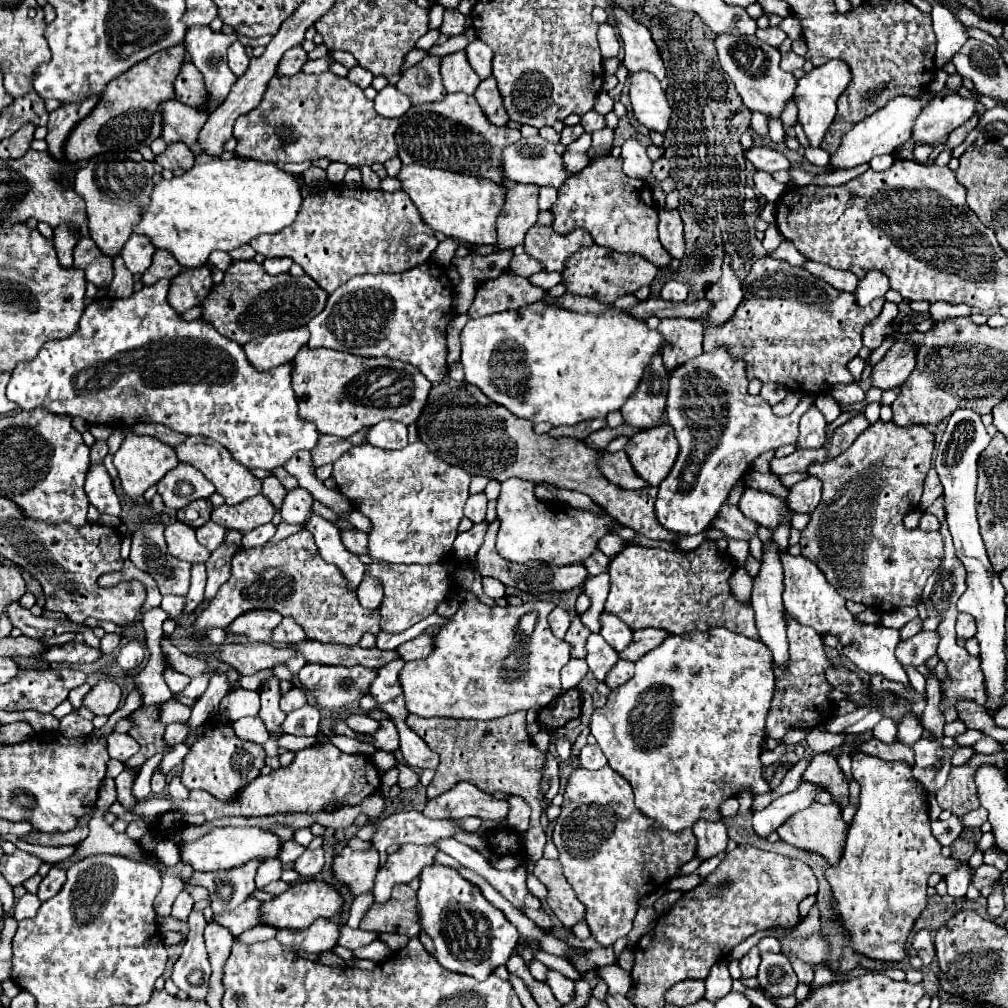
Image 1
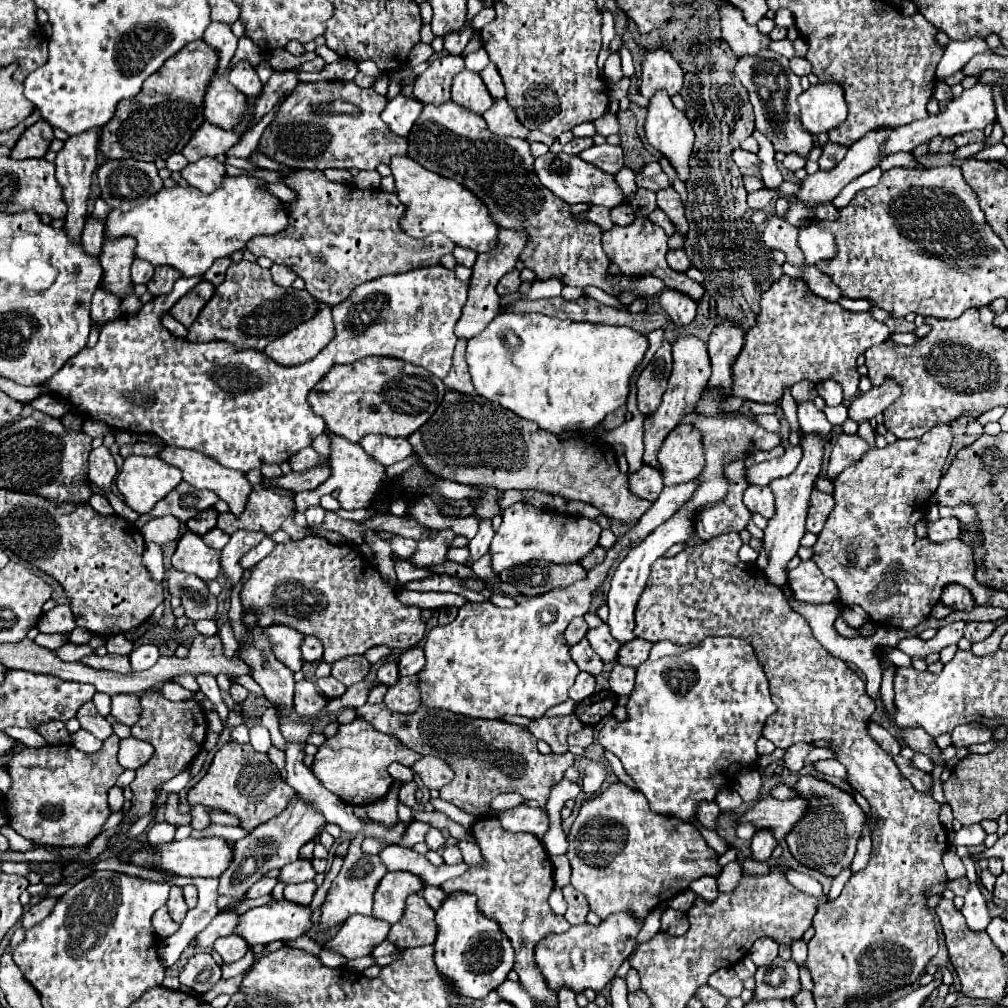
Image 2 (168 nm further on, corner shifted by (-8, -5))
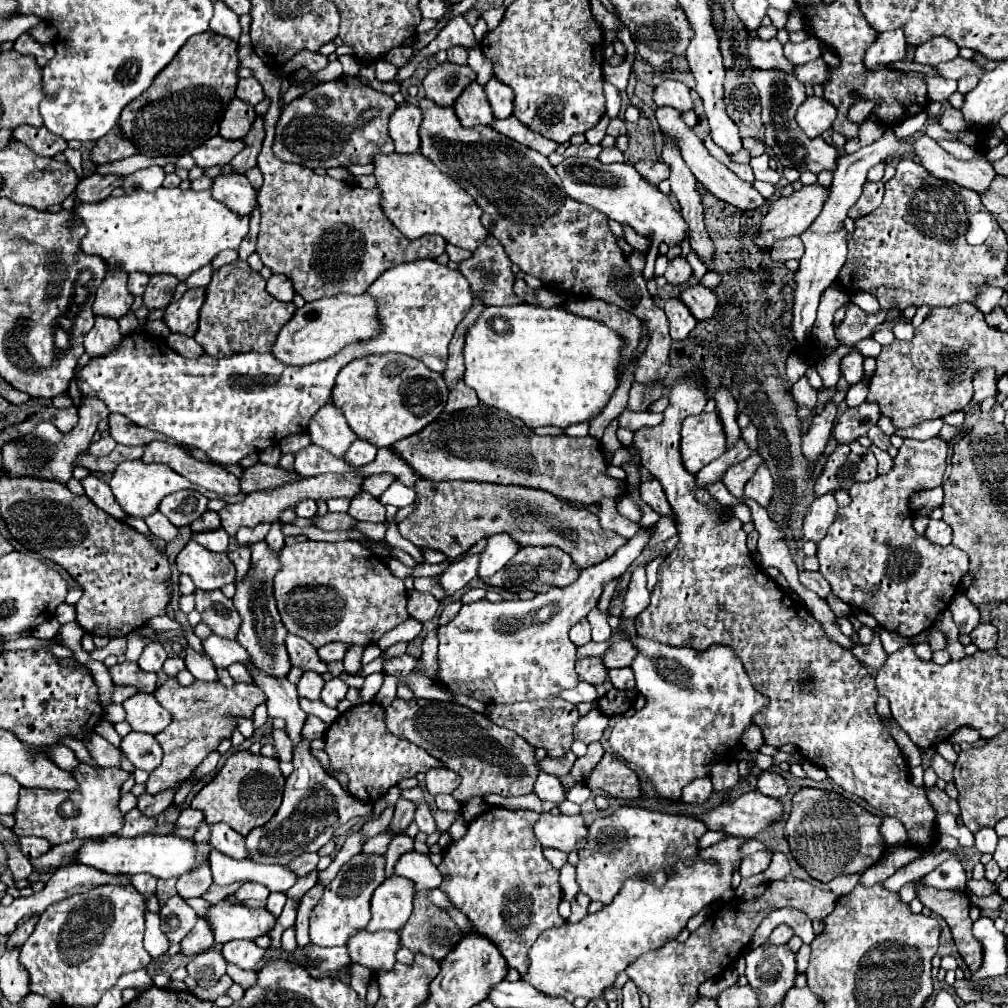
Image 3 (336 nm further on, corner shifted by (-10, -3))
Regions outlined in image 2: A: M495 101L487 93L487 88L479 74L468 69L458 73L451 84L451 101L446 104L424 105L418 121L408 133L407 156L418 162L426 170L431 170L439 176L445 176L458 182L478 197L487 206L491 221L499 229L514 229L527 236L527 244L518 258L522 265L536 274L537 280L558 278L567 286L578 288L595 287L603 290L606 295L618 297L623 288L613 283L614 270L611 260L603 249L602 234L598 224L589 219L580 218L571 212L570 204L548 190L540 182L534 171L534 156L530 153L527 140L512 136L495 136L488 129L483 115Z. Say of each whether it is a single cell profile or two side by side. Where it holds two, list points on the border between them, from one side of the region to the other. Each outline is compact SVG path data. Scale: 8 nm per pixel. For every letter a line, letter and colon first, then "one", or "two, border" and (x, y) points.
A: two, border (450, 101), (466, 109), (482, 116)

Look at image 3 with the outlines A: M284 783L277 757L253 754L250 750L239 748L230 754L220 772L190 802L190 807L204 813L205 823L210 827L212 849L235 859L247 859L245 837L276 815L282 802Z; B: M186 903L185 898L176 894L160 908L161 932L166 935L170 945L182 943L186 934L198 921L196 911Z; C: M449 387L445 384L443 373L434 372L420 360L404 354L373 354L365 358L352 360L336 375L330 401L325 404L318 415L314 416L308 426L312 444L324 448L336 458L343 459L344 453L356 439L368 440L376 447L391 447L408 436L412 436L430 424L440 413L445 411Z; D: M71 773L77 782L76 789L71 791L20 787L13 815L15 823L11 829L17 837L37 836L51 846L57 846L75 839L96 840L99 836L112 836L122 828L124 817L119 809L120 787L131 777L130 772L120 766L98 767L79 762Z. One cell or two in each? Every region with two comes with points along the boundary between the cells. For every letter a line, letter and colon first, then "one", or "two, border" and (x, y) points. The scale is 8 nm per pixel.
A: two, border (209, 824), (215, 822), (227, 823), (245, 836)
B: one
C: two, border (330, 400), (341, 412), (345, 422), (357, 438)
D: one

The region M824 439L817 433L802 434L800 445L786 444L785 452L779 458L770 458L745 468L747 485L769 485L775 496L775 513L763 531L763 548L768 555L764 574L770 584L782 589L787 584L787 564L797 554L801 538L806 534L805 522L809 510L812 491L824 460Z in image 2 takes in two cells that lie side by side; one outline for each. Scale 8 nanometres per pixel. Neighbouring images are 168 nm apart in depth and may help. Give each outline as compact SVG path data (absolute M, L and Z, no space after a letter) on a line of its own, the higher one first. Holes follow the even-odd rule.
M817 433L802 434L800 447L803 451L802 459L792 474L785 478L773 480L769 483L775 496L775 513L763 531L763 548L768 555L768 564L764 568L764 574L770 584L782 589L787 584L787 564L797 554L801 546L801 538L806 534L805 522L809 510L809 503L812 491L815 490L816 479L822 468L824 460L824 439Z
M786 444L785 452L779 458L770 458L745 468L744 477L747 485L769 485L773 480L789 476L798 466L802 456L803 451L800 446Z

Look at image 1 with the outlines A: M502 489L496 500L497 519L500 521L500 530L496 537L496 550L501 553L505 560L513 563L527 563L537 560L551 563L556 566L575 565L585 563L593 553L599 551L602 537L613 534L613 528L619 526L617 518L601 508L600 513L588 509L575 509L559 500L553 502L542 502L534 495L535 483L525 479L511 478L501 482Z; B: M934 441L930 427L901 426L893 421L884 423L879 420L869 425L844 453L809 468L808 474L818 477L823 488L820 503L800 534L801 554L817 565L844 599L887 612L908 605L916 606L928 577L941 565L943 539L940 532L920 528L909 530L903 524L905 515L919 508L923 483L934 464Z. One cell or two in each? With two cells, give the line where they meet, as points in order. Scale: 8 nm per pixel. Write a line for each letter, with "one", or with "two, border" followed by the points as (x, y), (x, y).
A: one
B: one

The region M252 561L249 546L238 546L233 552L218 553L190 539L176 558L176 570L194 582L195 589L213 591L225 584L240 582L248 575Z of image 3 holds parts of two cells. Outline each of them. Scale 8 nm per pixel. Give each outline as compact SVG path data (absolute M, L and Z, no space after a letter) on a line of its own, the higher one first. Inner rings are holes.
M193 539L182 548L175 562L176 570L191 578L195 589L213 591L235 583L235 567L228 553L212 552Z
M238 546L233 552L228 553L228 558L235 567L235 583L240 582L248 575L252 561L252 551L249 546Z

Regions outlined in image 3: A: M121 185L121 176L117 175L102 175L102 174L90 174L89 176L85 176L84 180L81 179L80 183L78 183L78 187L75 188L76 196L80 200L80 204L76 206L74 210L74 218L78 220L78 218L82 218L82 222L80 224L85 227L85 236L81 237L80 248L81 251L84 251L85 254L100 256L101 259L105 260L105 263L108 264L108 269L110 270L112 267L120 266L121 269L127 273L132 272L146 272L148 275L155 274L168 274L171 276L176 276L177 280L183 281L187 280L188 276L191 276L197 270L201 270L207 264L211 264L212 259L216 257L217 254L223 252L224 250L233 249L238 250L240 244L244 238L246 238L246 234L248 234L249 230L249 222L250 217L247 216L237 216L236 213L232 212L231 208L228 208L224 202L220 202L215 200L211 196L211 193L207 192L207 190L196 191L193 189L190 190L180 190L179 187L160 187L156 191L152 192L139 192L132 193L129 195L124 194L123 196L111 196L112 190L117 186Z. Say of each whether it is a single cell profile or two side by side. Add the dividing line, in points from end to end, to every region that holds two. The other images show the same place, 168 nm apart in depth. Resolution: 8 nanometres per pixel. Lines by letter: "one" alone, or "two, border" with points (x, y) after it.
A: two, border (110, 196), (102, 198), (95, 203), (81, 203)

